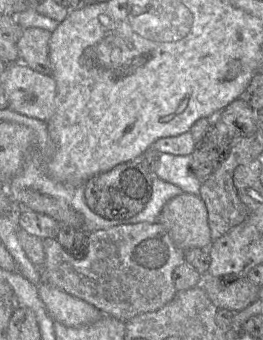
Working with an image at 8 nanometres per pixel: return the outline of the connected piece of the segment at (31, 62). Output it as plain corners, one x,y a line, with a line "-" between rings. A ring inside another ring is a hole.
38,27
23,29
18,40
19,62
31,69
51,75
52,68
49,58
49,40
52,32

